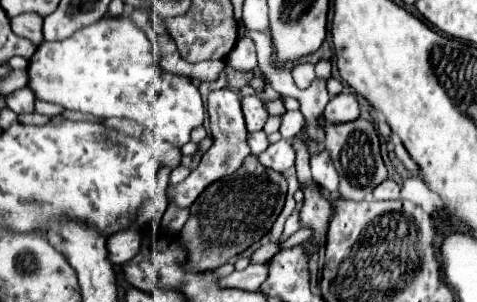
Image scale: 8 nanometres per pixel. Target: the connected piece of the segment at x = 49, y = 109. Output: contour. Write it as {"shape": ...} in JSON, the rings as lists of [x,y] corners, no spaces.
{"shape":[[[36,101],[36,113],[44,113],[44,115],[60,115],[64,109],[60,105],[54,103],[46,103],[46,101]]]}

